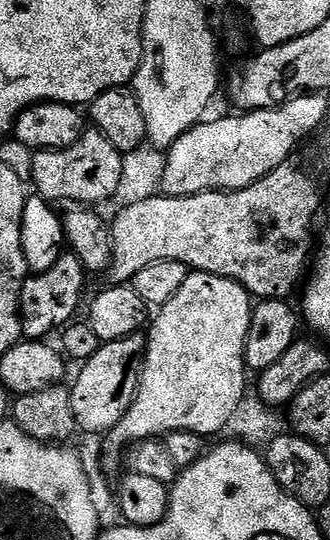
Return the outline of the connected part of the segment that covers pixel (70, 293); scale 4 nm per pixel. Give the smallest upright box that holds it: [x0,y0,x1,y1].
[19,251,89,341]

